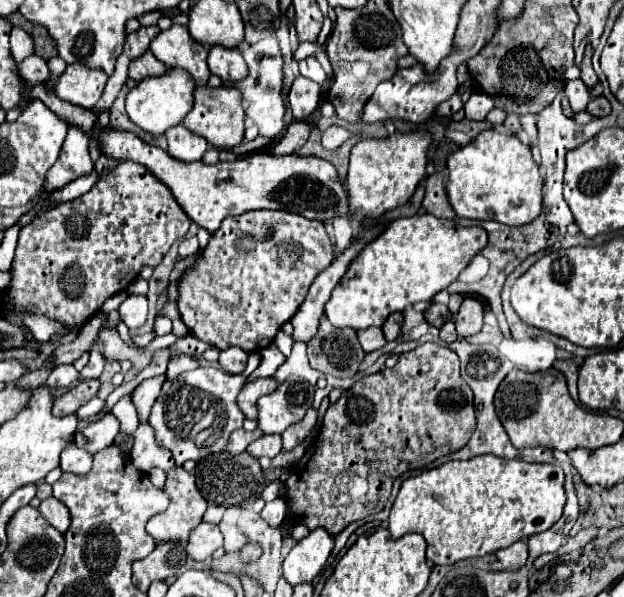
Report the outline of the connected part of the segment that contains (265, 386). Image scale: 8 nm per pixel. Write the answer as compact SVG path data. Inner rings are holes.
M267 377L267 379L255 379L241 389L237 403L247 419L257 419L257 399L275 391L275 387L277 381L273 377Z

